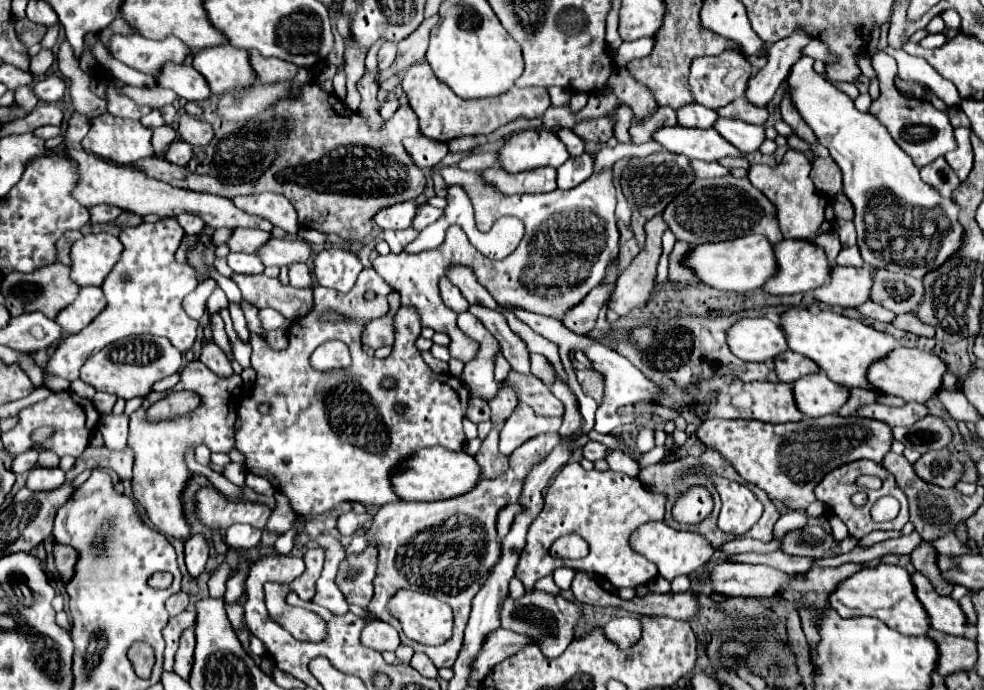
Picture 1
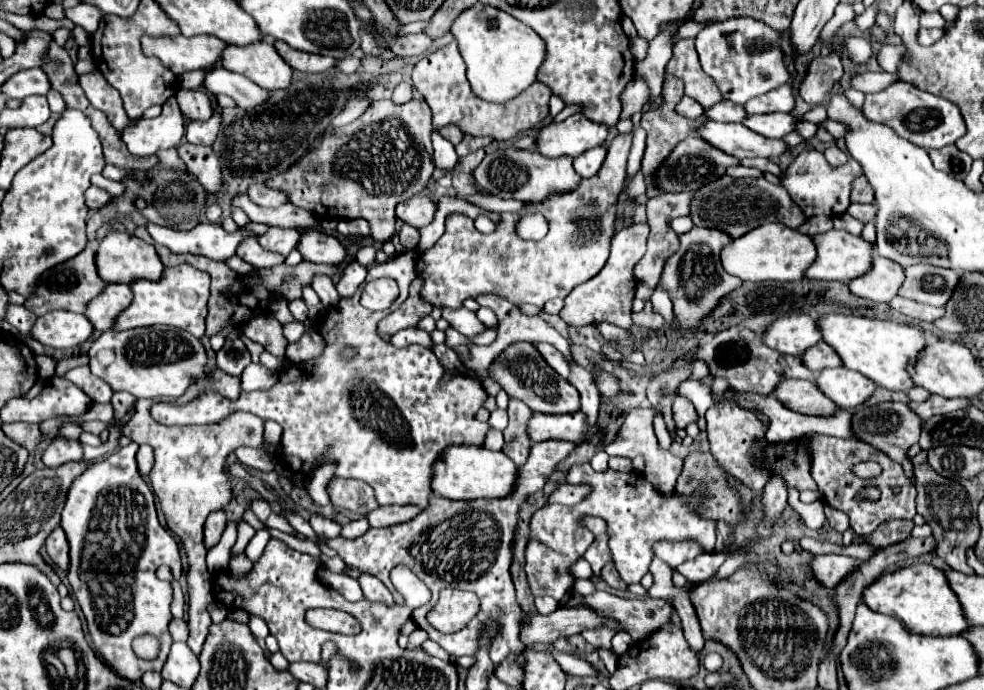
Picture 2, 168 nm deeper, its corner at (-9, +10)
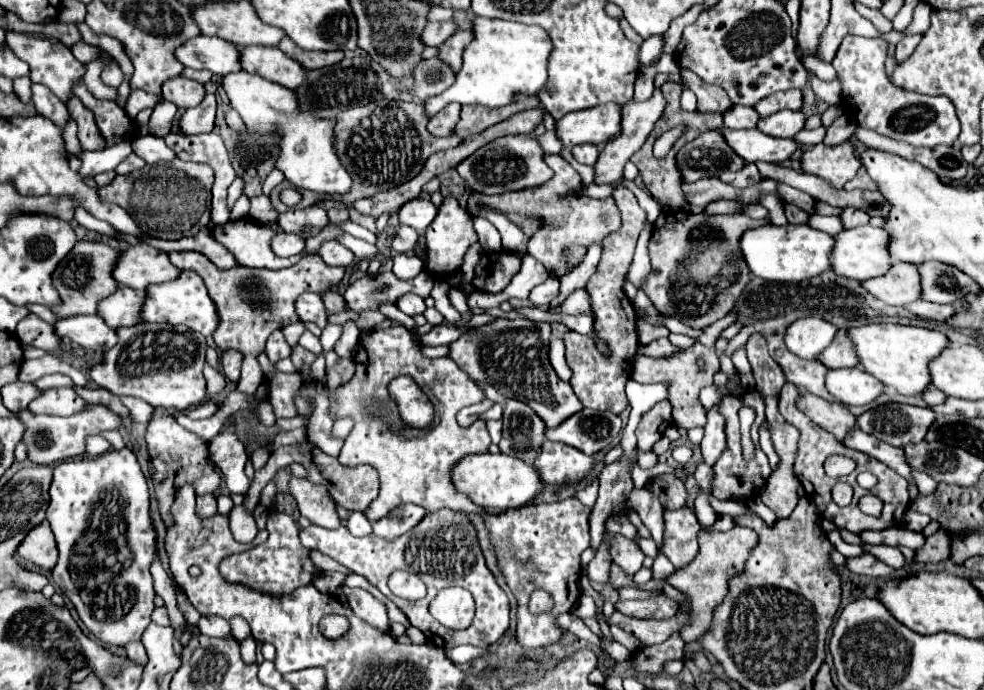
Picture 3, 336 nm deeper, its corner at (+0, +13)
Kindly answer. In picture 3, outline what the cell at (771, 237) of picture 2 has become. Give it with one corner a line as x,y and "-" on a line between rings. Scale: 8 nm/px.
767,224
745,232
741,236
741,250
747,266
755,276
767,282
803,282
831,270
829,258
831,258
833,242
835,242
833,236
821,230
815,230
807,224
801,224
801,226

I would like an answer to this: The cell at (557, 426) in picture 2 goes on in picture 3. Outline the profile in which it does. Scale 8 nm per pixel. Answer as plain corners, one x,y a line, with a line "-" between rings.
583,408
579,414
573,414
555,430
549,428
545,436
547,440
557,440
575,446
585,454
597,454
601,450
611,448
617,442
619,432
621,432
621,418
617,414

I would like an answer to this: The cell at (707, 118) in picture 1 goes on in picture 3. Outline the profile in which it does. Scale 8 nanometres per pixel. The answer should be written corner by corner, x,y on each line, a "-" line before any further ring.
733,106
729,112
723,114
725,126
731,130
741,130
741,128
755,128
759,122
759,114
755,108
749,106

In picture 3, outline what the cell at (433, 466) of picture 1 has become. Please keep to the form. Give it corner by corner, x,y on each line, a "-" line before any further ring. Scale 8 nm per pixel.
479,454
463,458
453,470
453,482
459,492
467,494
485,510
521,508
543,492
543,480
535,466
507,454

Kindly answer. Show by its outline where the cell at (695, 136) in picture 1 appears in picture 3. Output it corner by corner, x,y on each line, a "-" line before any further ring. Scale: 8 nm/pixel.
721,130
729,146
745,160
745,162
775,162
781,164
791,158
791,154
799,148
795,140
783,140
765,136
761,130

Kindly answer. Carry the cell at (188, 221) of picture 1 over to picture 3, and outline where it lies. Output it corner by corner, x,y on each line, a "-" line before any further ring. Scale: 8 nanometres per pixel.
169,132
165,136
165,142
171,150
177,152
177,158
181,160
191,160
191,162
197,162
197,164
209,164
213,168
215,174
215,181
212,188
212,200
211,200
211,222
213,224
225,224
229,222
229,206
227,206
227,188
231,186
231,182
235,180
235,170
229,162
229,154
227,154
227,148
223,144
223,138
215,132
209,132
209,134
197,134
197,136
187,136
187,134
181,134
181,132

